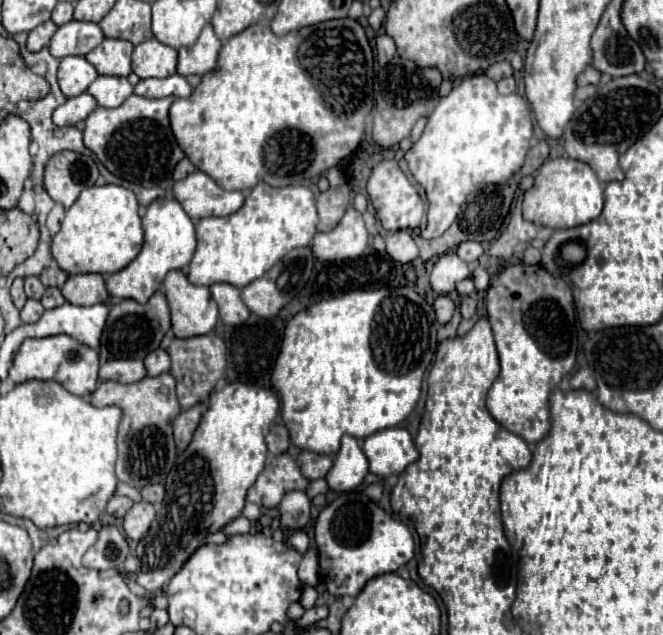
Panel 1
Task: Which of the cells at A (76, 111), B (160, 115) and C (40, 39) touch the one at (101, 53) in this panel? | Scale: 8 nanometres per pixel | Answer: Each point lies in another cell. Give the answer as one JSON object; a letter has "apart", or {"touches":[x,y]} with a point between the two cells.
{"A":"apart","B":"apart","C":"apart"}

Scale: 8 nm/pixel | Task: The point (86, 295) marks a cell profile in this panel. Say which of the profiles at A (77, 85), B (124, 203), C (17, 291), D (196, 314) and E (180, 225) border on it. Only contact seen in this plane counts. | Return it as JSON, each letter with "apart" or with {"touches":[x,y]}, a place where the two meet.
{"A":"apart","B":{"touches":[88,272]},"C":"apart","D":"apart","E":{"touches":[106,287]}}

